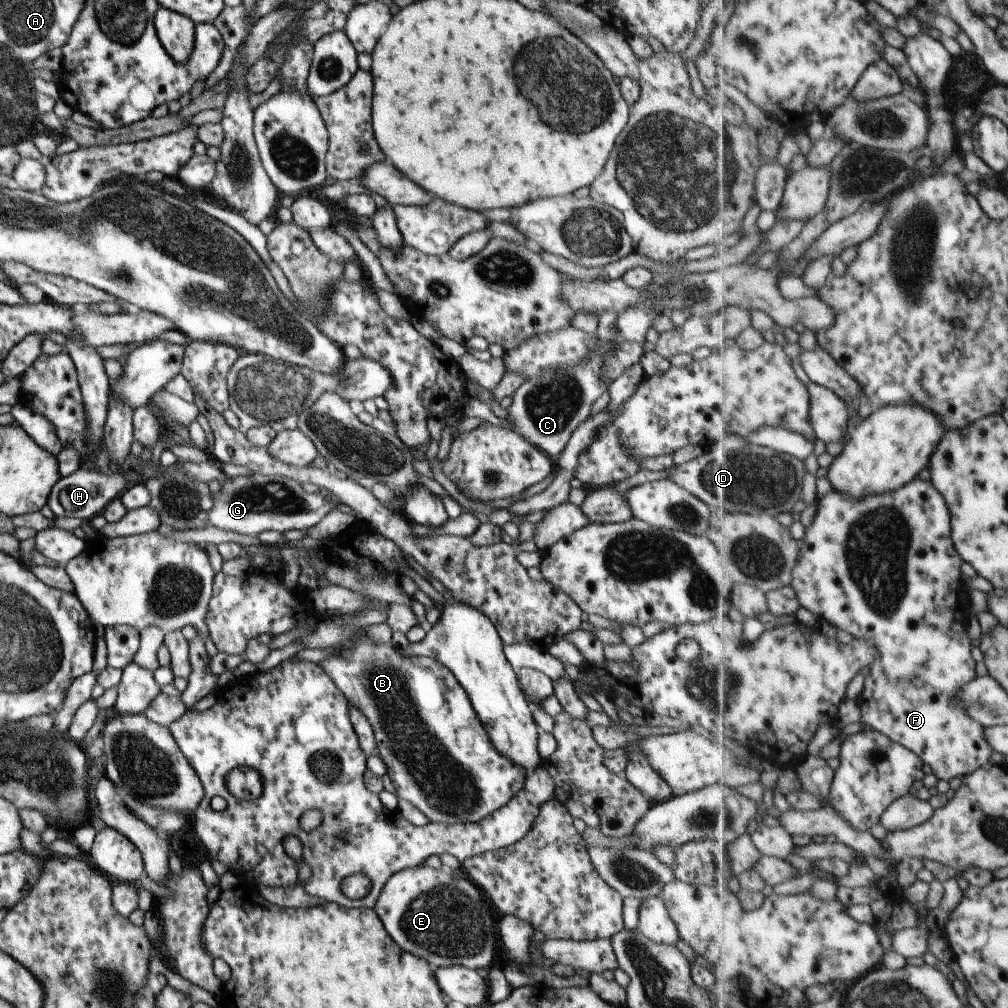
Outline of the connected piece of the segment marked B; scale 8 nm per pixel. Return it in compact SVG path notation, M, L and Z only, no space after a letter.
M355 631L340 646L326 648L327 655L319 666L347 702L369 721L377 754L385 763L387 775L396 789L395 796L413 804L429 821L446 825L478 822L506 807L525 788L529 773L503 753L499 754L464 688L452 672L433 657L405 656L390 642L375 643L365 631Z

